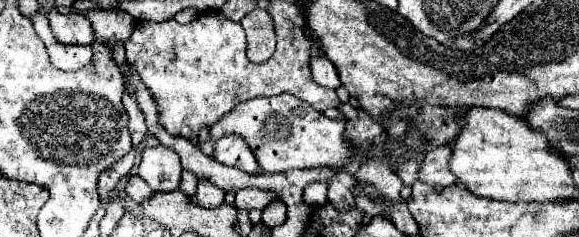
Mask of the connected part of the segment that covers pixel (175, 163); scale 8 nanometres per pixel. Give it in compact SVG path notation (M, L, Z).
M146 147L138 175L150 185L152 191L176 191L182 179L182 163L176 151L158 147Z

